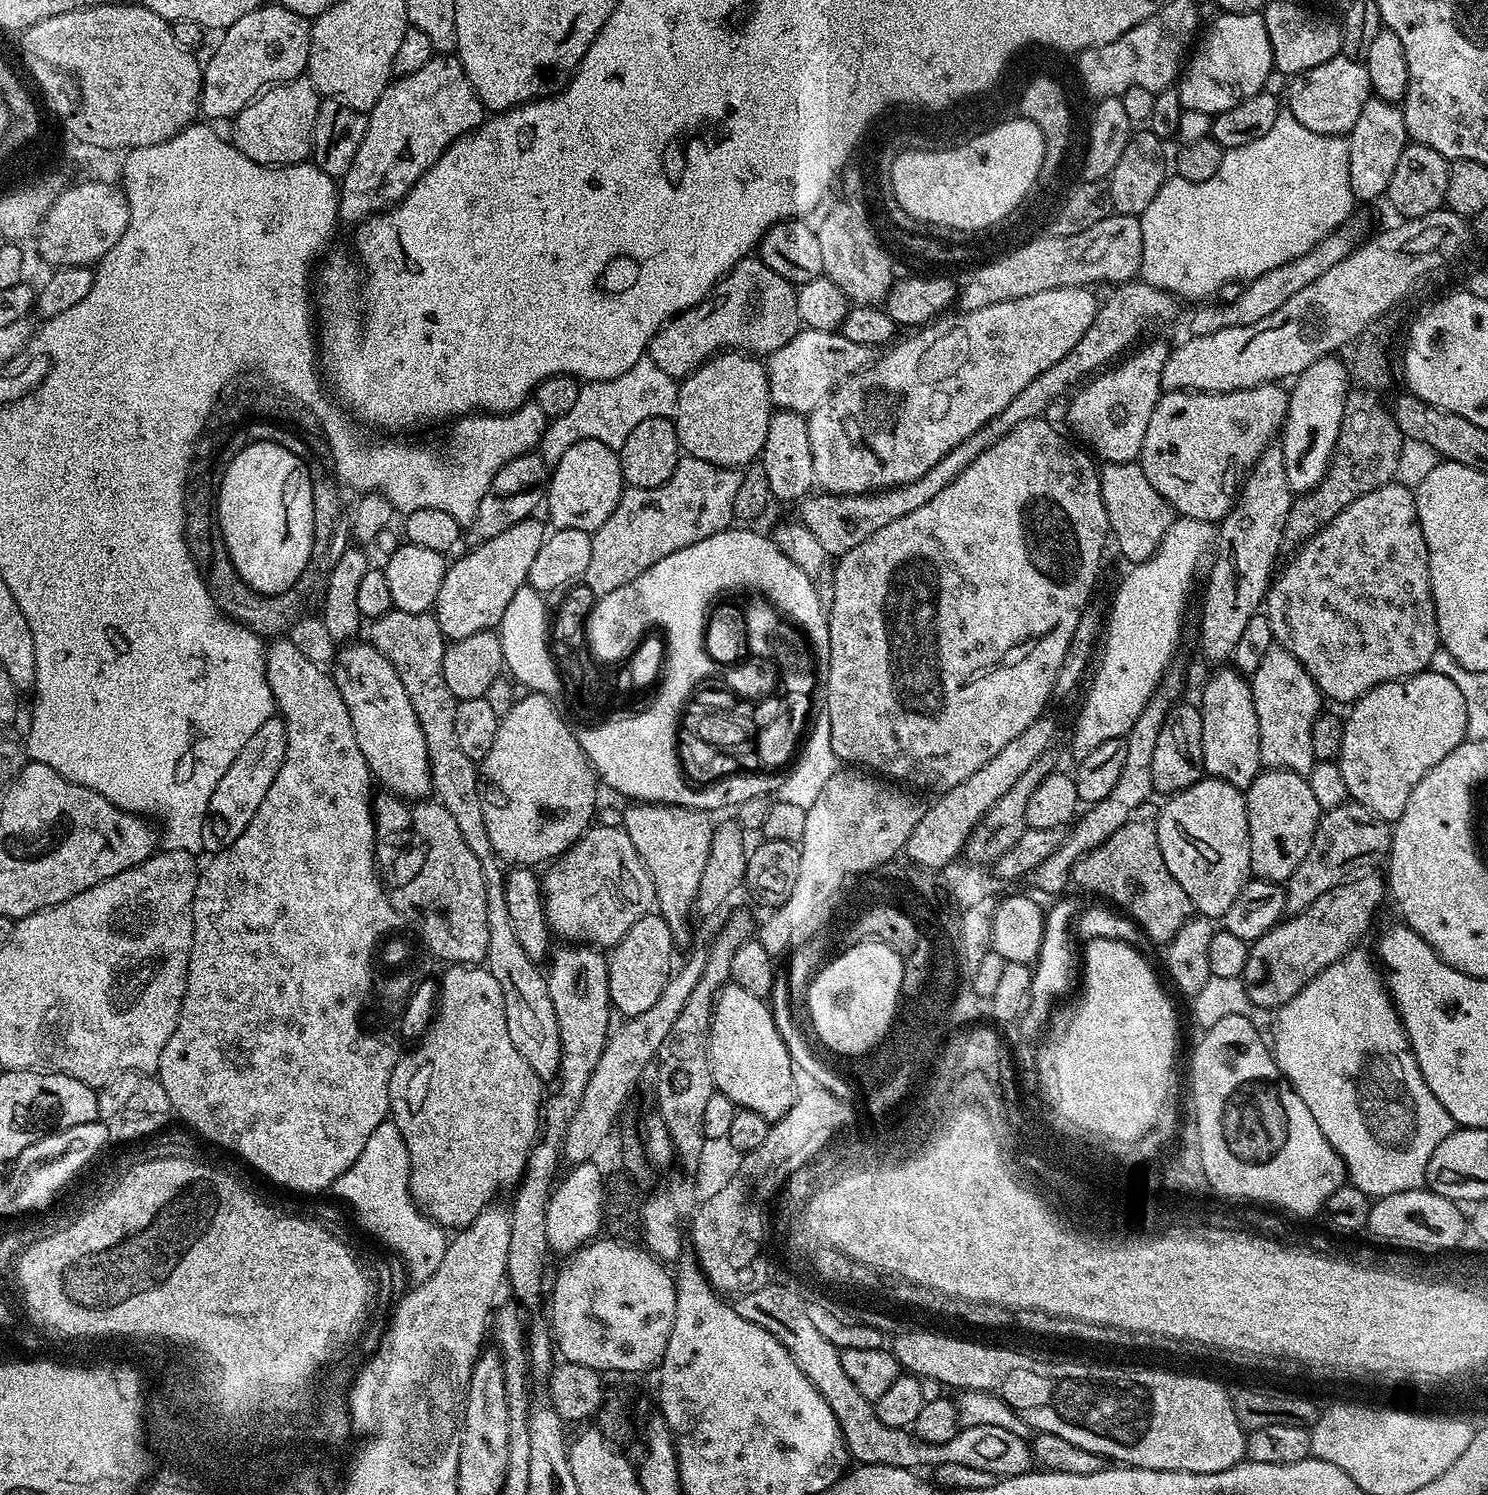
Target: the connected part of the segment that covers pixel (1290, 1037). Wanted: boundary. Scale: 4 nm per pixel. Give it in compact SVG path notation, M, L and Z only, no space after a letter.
M1360 951L1349 952L1347 956L1343 956L1329 968L1319 972L1308 985L1302 990L1298 990L1298 994L1294 994L1294 998L1290 998L1290 1002L1286 1002L1279 1008L1275 1013L1276 1037L1270 1040L1270 1044L1274 1049L1277 1066L1292 1084L1298 1098L1302 1098L1302 1102L1306 1102L1310 1114L1314 1114L1314 1122L1318 1122L1318 1130L1322 1130L1326 1142L1330 1142L1330 1146L1334 1146L1336 1153L1344 1159L1344 1171L1351 1187L1362 1190L1369 1198L1379 1198L1398 1194L1402 1190L1425 1187L1430 1158L1434 1154L1434 1150L1438 1150L1440 1143L1453 1132L1454 1121L1446 1110L1446 1106L1442 1106L1442 1102L1438 1102L1438 1098L1434 1098L1430 1086L1426 1086L1426 1082L1422 1078L1422 1070L1418 1066L1416 1056L1412 1053L1404 1024L1396 1012L1396 1005L1392 1003L1392 997L1388 994L1381 969L1374 963L1371 955L1368 957L1366 953Z

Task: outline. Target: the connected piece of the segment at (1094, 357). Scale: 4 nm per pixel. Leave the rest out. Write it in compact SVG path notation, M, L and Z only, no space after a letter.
M1133 278L1127 284L1113 287L1109 292L1112 293L1105 300L1103 297L1102 303L1097 307L1096 317L1090 330L1086 330L1086 334L1078 338L1078 343L1072 347L1070 354L1066 354L1057 364L1050 366L1050 370L1042 370L1042 374L1038 374L1038 378L1034 378L1034 382L1030 382L1030 386L1026 386L1026 390L1022 390L1022 394L1018 394L1018 398L1014 398L1014 402L1010 402L1006 410L990 418L990 422L986 422L986 426L970 434L966 442L954 446L954 450L950 450L950 454L946 454L942 462L938 462L938 466L930 466L930 470L922 474L922 478L909 484L899 484L896 488L885 488L879 492L859 492L849 496L838 496L821 491L820 496L809 494L803 497L798 504L800 507L798 519L808 527L810 534L818 538L818 542L822 542L822 550L826 550L829 557L839 558L854 550L854 546L866 542L870 534L878 534L882 526L890 526L890 522L898 518L906 518L906 514L918 510L918 506L924 506L926 502L930 502L930 498L934 498L941 490L946 490L946 486L950 486L950 482L954 482L954 478L958 478L958 474L962 474L962 470L966 470L966 466L970 466L970 462L974 462L978 454L994 446L998 438L1010 434L1010 430L1014 430L1018 422L1043 417L1044 411L1067 388L1075 389L1085 378L1099 373L1105 366L1111 365L1121 357L1128 350L1126 348L1143 334L1144 328L1150 327L1155 320L1172 320L1176 316L1177 297L1171 292L1145 284L1139 278Z

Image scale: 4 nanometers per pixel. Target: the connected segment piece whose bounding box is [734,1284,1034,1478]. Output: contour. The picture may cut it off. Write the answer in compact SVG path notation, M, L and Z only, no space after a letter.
M776 1284L770 1285L769 1288L755 1288L745 1291L739 1297L741 1300L735 1301L736 1312L742 1318L762 1326L762 1330L774 1334L774 1338L778 1338L778 1342L782 1342L782 1346L786 1346L786 1350L792 1355L794 1362L798 1362L802 1374L806 1374L806 1378L810 1378L810 1382L816 1387L818 1394L822 1394L822 1398L826 1398L826 1406L830 1406L830 1410L834 1410L834 1418L838 1418L838 1426L842 1430L844 1445L848 1447L848 1455L857 1465L885 1464L895 1468L924 1470L920 1468L926 1467L927 1464L932 1468L938 1467L939 1464L953 1464L956 1468L969 1468L972 1472L985 1472L988 1478L1021 1476L1033 1471L1034 1459L1031 1443L1025 1437L1005 1430L1003 1426L975 1424L969 1428L961 1427L960 1431L954 1434L954 1438L950 1438L950 1442L942 1442L941 1444L928 1444L917 1438L915 1431L906 1428L886 1426L882 1422L882 1418L878 1418L873 1401L867 1400L862 1394L858 1394L854 1382L850 1382L846 1370L842 1370L841 1349L835 1348L830 1342L826 1342L826 1338L822 1338L822 1334L818 1334L814 1322L810 1322L810 1318L806 1315L805 1301L800 1301L790 1289L779 1288Z

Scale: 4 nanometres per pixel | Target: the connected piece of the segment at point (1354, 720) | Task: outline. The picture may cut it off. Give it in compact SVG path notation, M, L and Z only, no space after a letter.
M1431 670L1374 686L1351 705L1350 711L1352 713L1344 720L1338 757L1346 790L1355 803L1366 806L1389 822L1396 821L1402 810L1406 810L1408 795L1414 790L1414 786L1418 786L1420 779L1434 766L1438 766L1438 762L1442 762L1446 754L1463 744L1468 734L1466 702L1458 686L1454 686L1454 682L1446 678L1446 674Z

